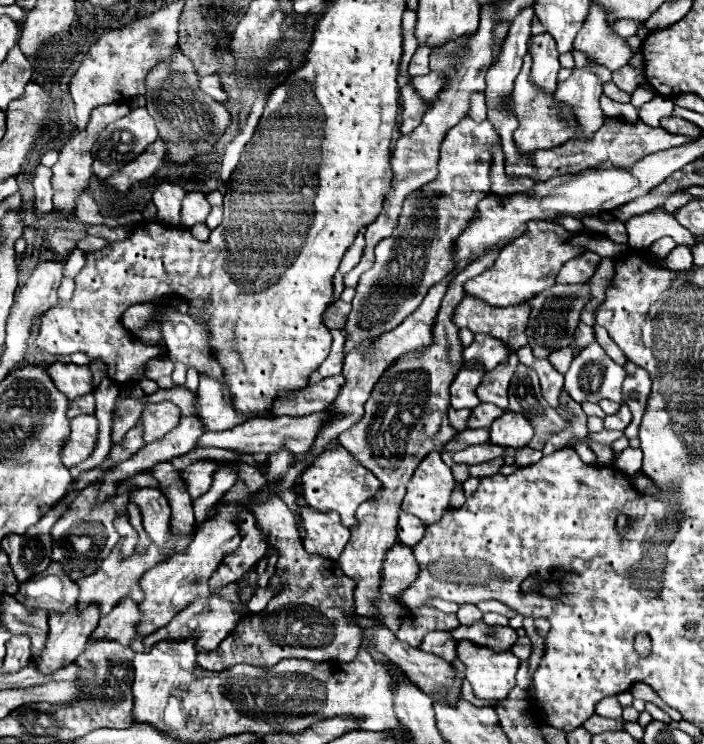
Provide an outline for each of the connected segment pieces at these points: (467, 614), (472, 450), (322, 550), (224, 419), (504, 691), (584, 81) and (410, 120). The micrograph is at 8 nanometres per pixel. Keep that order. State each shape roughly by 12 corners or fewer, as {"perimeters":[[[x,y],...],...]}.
{"perimeters":[[[474,604],[458,608],[460,624],[482,620],[482,612]],[[476,444],[462,452],[442,452],[442,460],[482,464],[504,454],[494,444]],[[300,504],[304,548],[338,560],[350,536],[340,516]],[[200,374],[196,414],[206,430],[252,418],[234,408],[224,380]],[[460,640],[474,696],[500,702],[520,660]],[[588,58],[558,82],[556,100],[574,106],[580,136],[600,128],[602,82]],[[400,90],[402,126],[408,136],[422,120],[428,104],[412,90]]]}

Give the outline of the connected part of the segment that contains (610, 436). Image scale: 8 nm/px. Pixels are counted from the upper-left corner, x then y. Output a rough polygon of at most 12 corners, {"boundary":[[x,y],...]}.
{"boundary":[[602,430],[598,434],[588,434],[600,444],[612,444],[622,438],[622,432]]}

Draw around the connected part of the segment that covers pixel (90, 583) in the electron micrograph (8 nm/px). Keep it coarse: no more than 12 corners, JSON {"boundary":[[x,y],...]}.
{"boundary":[[148,548],[126,560],[120,552],[76,581],[76,609],[90,602],[106,616],[124,596],[144,600],[140,578],[164,552]]}

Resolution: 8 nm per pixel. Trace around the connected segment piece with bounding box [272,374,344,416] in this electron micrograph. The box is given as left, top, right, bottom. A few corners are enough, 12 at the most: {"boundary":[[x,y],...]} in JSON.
{"boundary":[[344,376],[276,398],[272,416],[308,416],[336,398]]}

